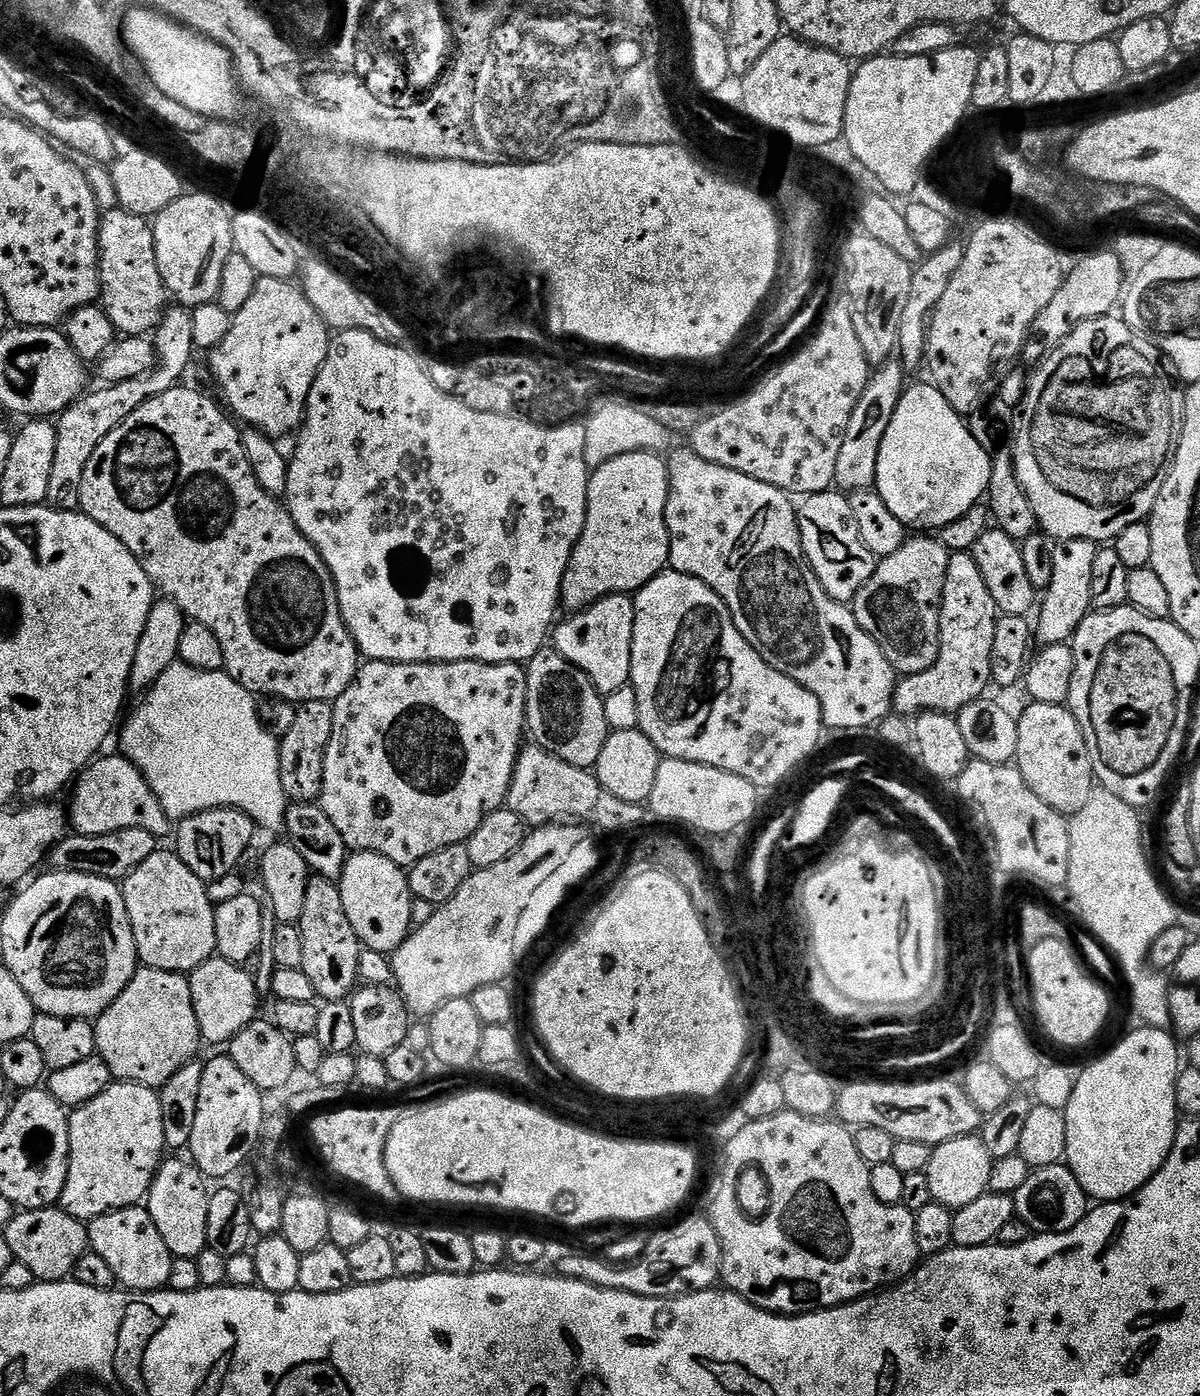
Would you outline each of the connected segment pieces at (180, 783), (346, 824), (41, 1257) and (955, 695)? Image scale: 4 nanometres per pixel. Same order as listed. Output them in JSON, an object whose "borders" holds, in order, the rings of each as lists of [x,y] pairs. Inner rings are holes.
{"borders":[[[[177,662],[154,681],[141,700],[144,701],[119,729],[119,751],[138,766],[150,790],[154,790],[158,802],[162,802],[162,810],[166,810],[173,822],[215,808],[237,808],[263,831],[265,828],[268,832],[280,832],[285,827],[284,817],[290,801],[282,790],[280,745],[277,737],[272,737],[264,729],[256,713],[258,700],[253,693],[246,691],[225,671],[203,672]]],[[[370,660],[361,663],[356,677],[346,686],[346,694],[332,704],[334,730],[326,746],[324,781],[320,791],[319,806],[334,826],[348,849],[352,852],[373,852],[390,858],[399,868],[409,869],[422,862],[426,854],[434,850],[446,850],[446,846],[467,844],[470,834],[482,826],[482,822],[499,808],[505,807],[516,760],[526,740],[526,678],[527,671],[518,664],[483,664],[473,660],[450,660],[431,664],[395,664],[389,660]]],[[[59,1206],[17,1211],[2,1237],[9,1244],[15,1259],[26,1262],[26,1266],[30,1266],[40,1282],[69,1279],[74,1266],[78,1266],[78,1258],[82,1258],[82,1254],[89,1251],[85,1221],[74,1219]]],[[[971,551],[951,553],[940,603],[940,653],[934,666],[897,683],[893,709],[905,718],[915,718],[922,712],[955,714],[981,699],[992,684],[990,650],[994,647],[997,615],[986,578],[982,578],[982,570],[978,570]]]]}

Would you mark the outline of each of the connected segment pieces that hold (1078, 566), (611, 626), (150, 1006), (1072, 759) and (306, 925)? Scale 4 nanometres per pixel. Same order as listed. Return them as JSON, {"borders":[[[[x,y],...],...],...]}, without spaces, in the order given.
{"borders":[[[[1062,540],[1054,547],[1054,578],[1050,578],[1050,586],[1043,589],[1042,599],[1038,604],[1040,617],[1034,620],[1034,640],[1037,645],[1066,644],[1089,612],[1093,611],[1090,598],[1090,578],[1094,578],[1094,558],[1098,551],[1094,540]]],[[[613,594],[594,602],[588,608],[571,613],[569,620],[561,619],[554,628],[554,648],[565,656],[578,670],[590,678],[601,694],[626,686],[632,679],[632,639],[634,638],[634,600],[628,594]]],[[[143,966],[137,967],[134,978],[114,998],[109,1008],[95,1017],[96,1051],[109,1066],[113,1077],[125,1084],[141,1084],[157,1090],[164,1087],[182,1066],[193,1063],[197,1059],[196,1051],[202,1048],[198,1018],[194,1014],[194,998],[190,998],[188,976],[178,972],[154,970]]],[[[1063,704],[1027,705],[1024,713],[1019,713],[1018,750],[1014,766],[1022,774],[1026,786],[1054,810],[1066,818],[1076,815],[1082,806],[1086,806],[1094,791],[1092,759],[1086,746],[1086,738],[1074,718],[1074,714]]],[[[313,875],[306,886],[306,903],[299,922],[302,934],[302,971],[310,983],[314,985],[317,997],[321,1001],[347,1001],[358,987],[360,975],[358,962],[362,945],[358,934],[354,934],[354,926],[350,926],[350,918],[346,918],[346,910],[342,910],[342,894],[337,881],[327,880]]]]}

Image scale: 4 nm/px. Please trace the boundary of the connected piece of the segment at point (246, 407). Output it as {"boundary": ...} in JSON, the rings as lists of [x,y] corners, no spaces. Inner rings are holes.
{"boundary":[[[259,277],[246,306],[234,313],[230,334],[207,353],[212,380],[227,411],[271,438],[295,433],[303,425],[308,395],[322,362],[326,362],[330,343],[328,325],[294,285]]]}

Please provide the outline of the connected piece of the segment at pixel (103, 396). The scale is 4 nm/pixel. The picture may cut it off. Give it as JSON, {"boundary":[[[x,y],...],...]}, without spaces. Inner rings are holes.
{"boundary":[[[183,306],[169,307],[156,327],[154,343],[157,365],[151,372],[121,384],[100,386],[97,392],[89,391],[75,400],[67,410],[59,413],[55,421],[54,467],[50,470],[50,483],[46,489],[47,507],[67,512],[77,511],[82,498],[82,477],[86,474],[86,466],[94,450],[102,446],[102,438],[106,438],[106,434],[110,434],[110,430],[114,430],[123,420],[130,418],[130,414],[134,414],[142,402],[158,394],[166,394],[166,390],[177,387],[183,381],[180,379],[184,371],[192,364],[192,352],[197,351],[191,311]]]}

